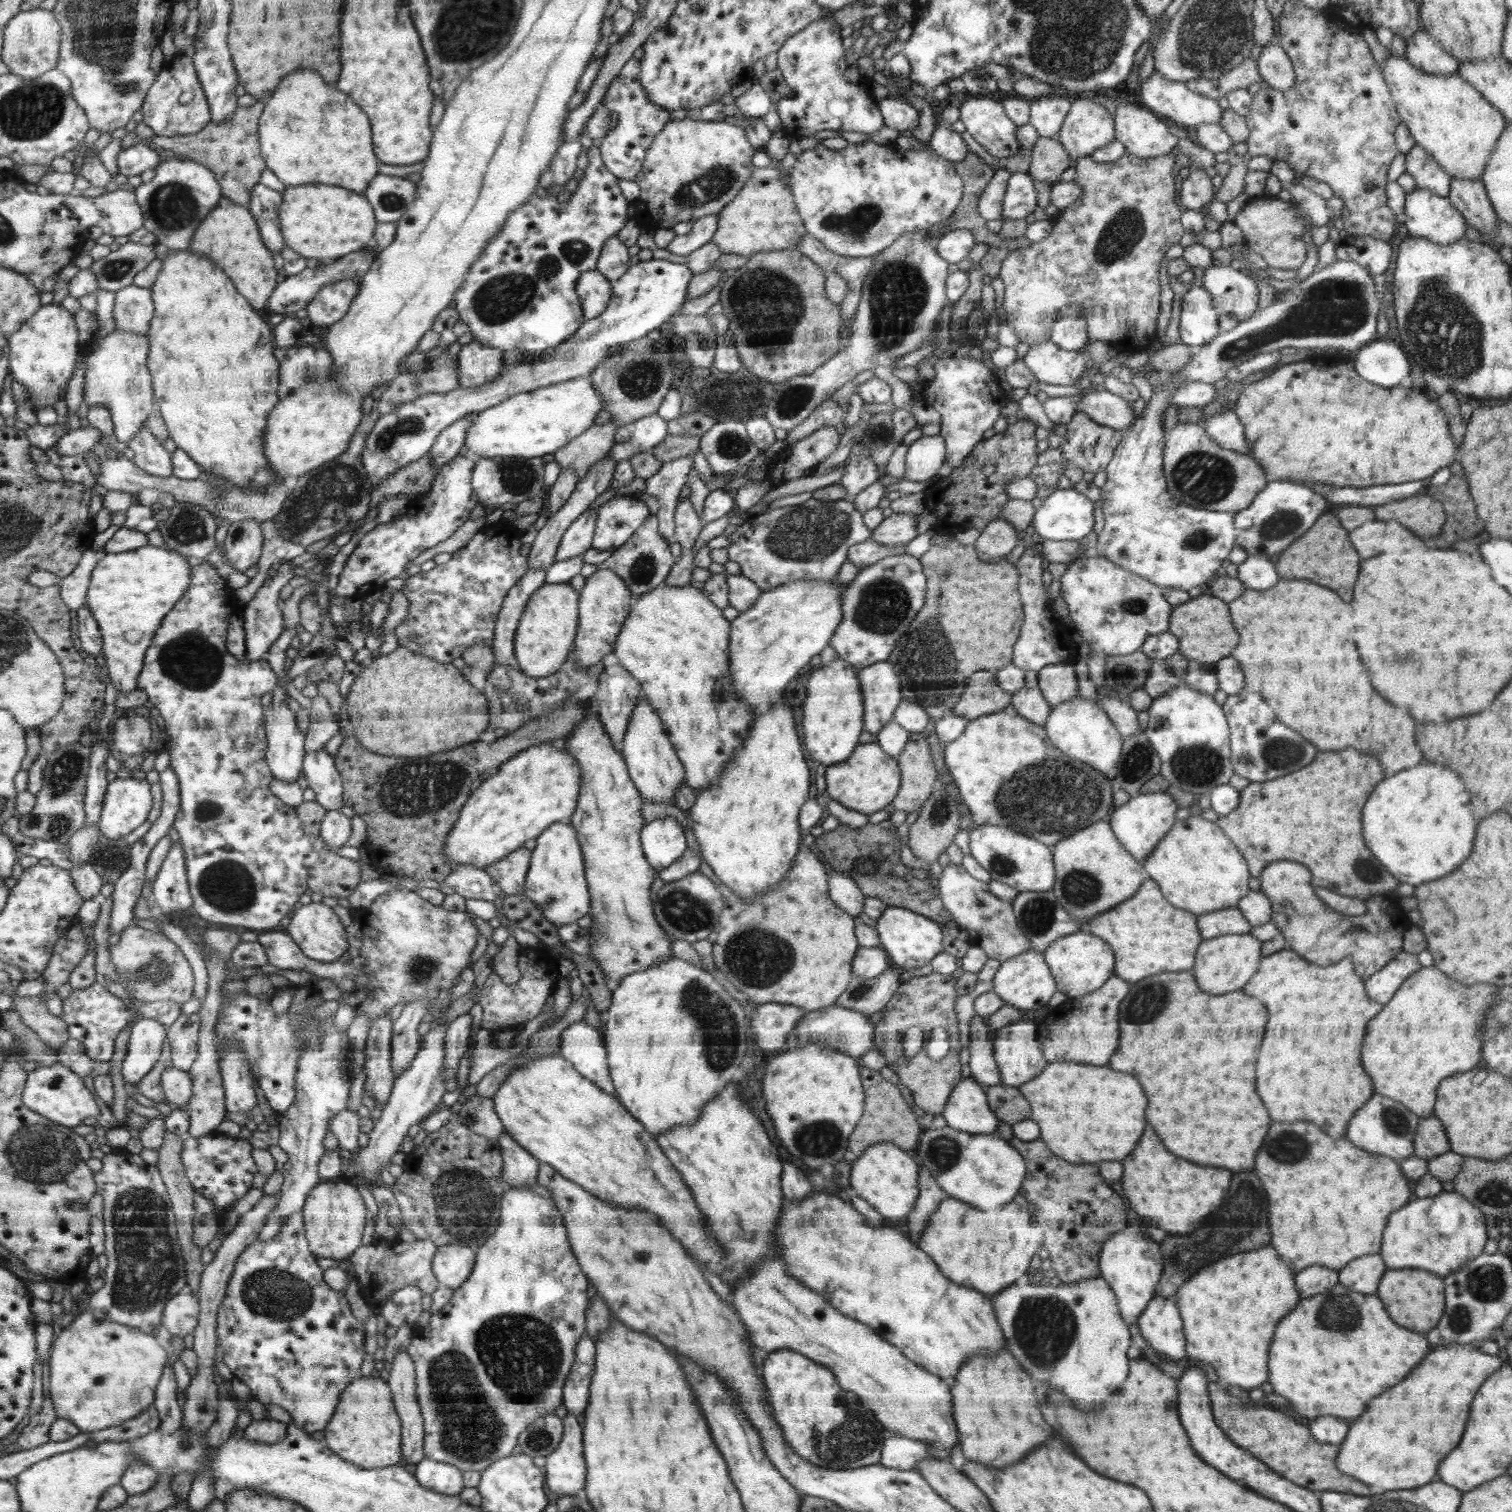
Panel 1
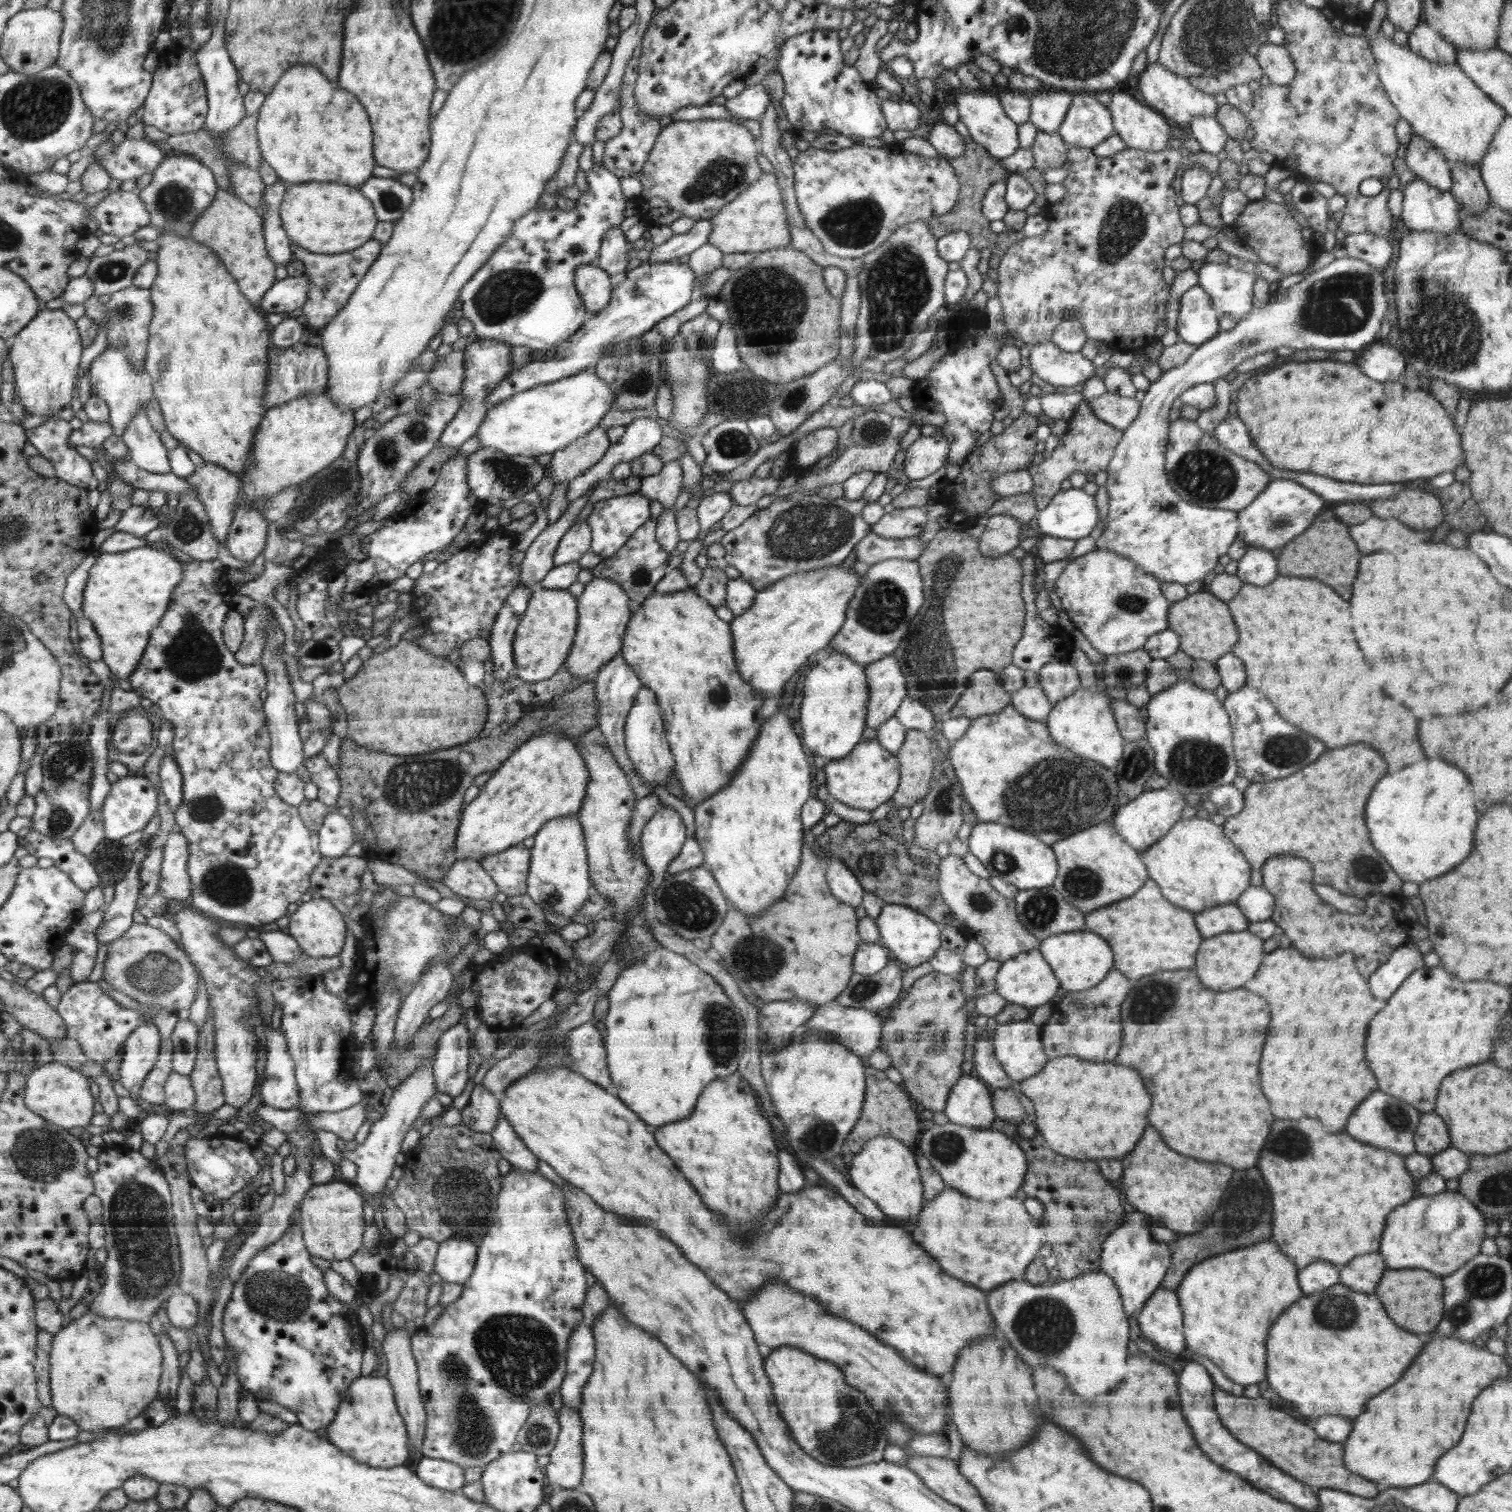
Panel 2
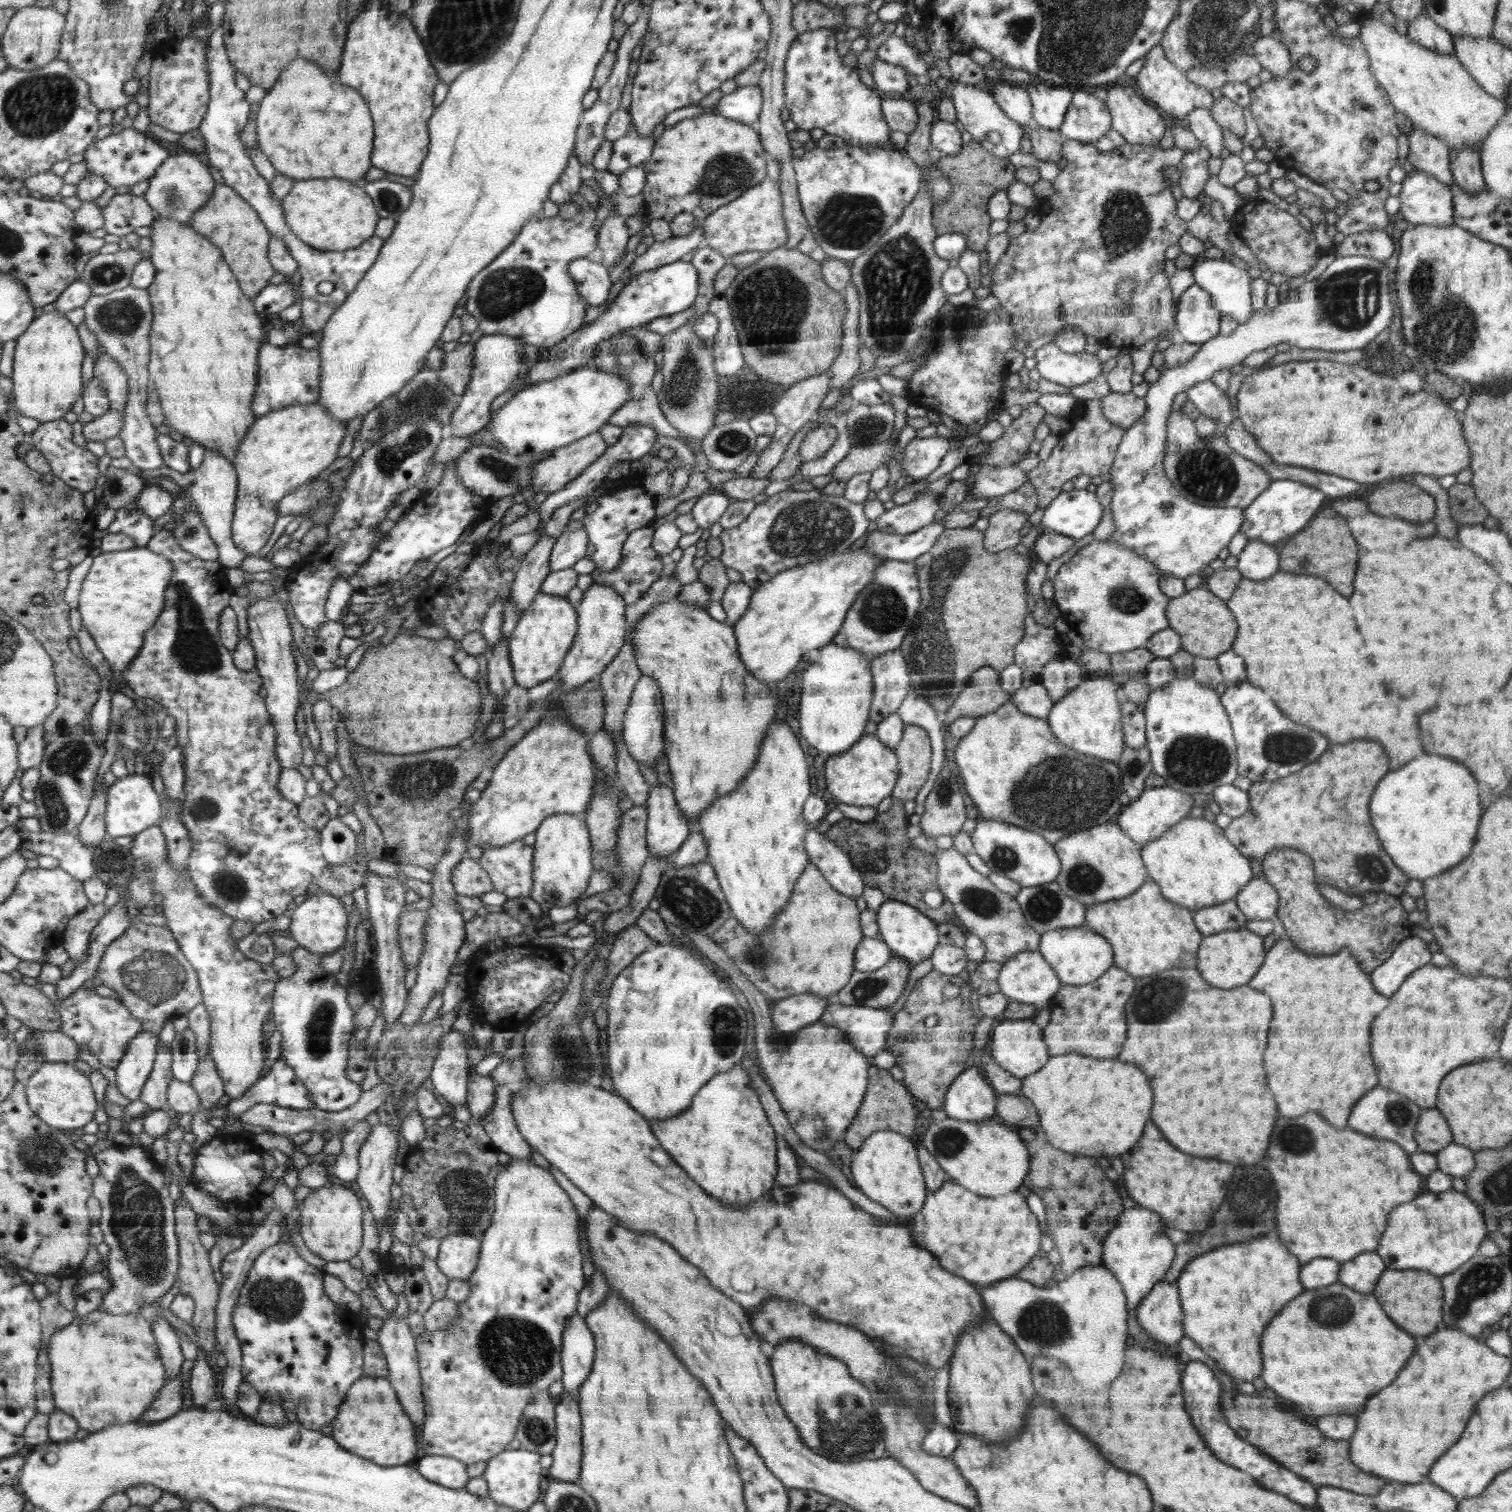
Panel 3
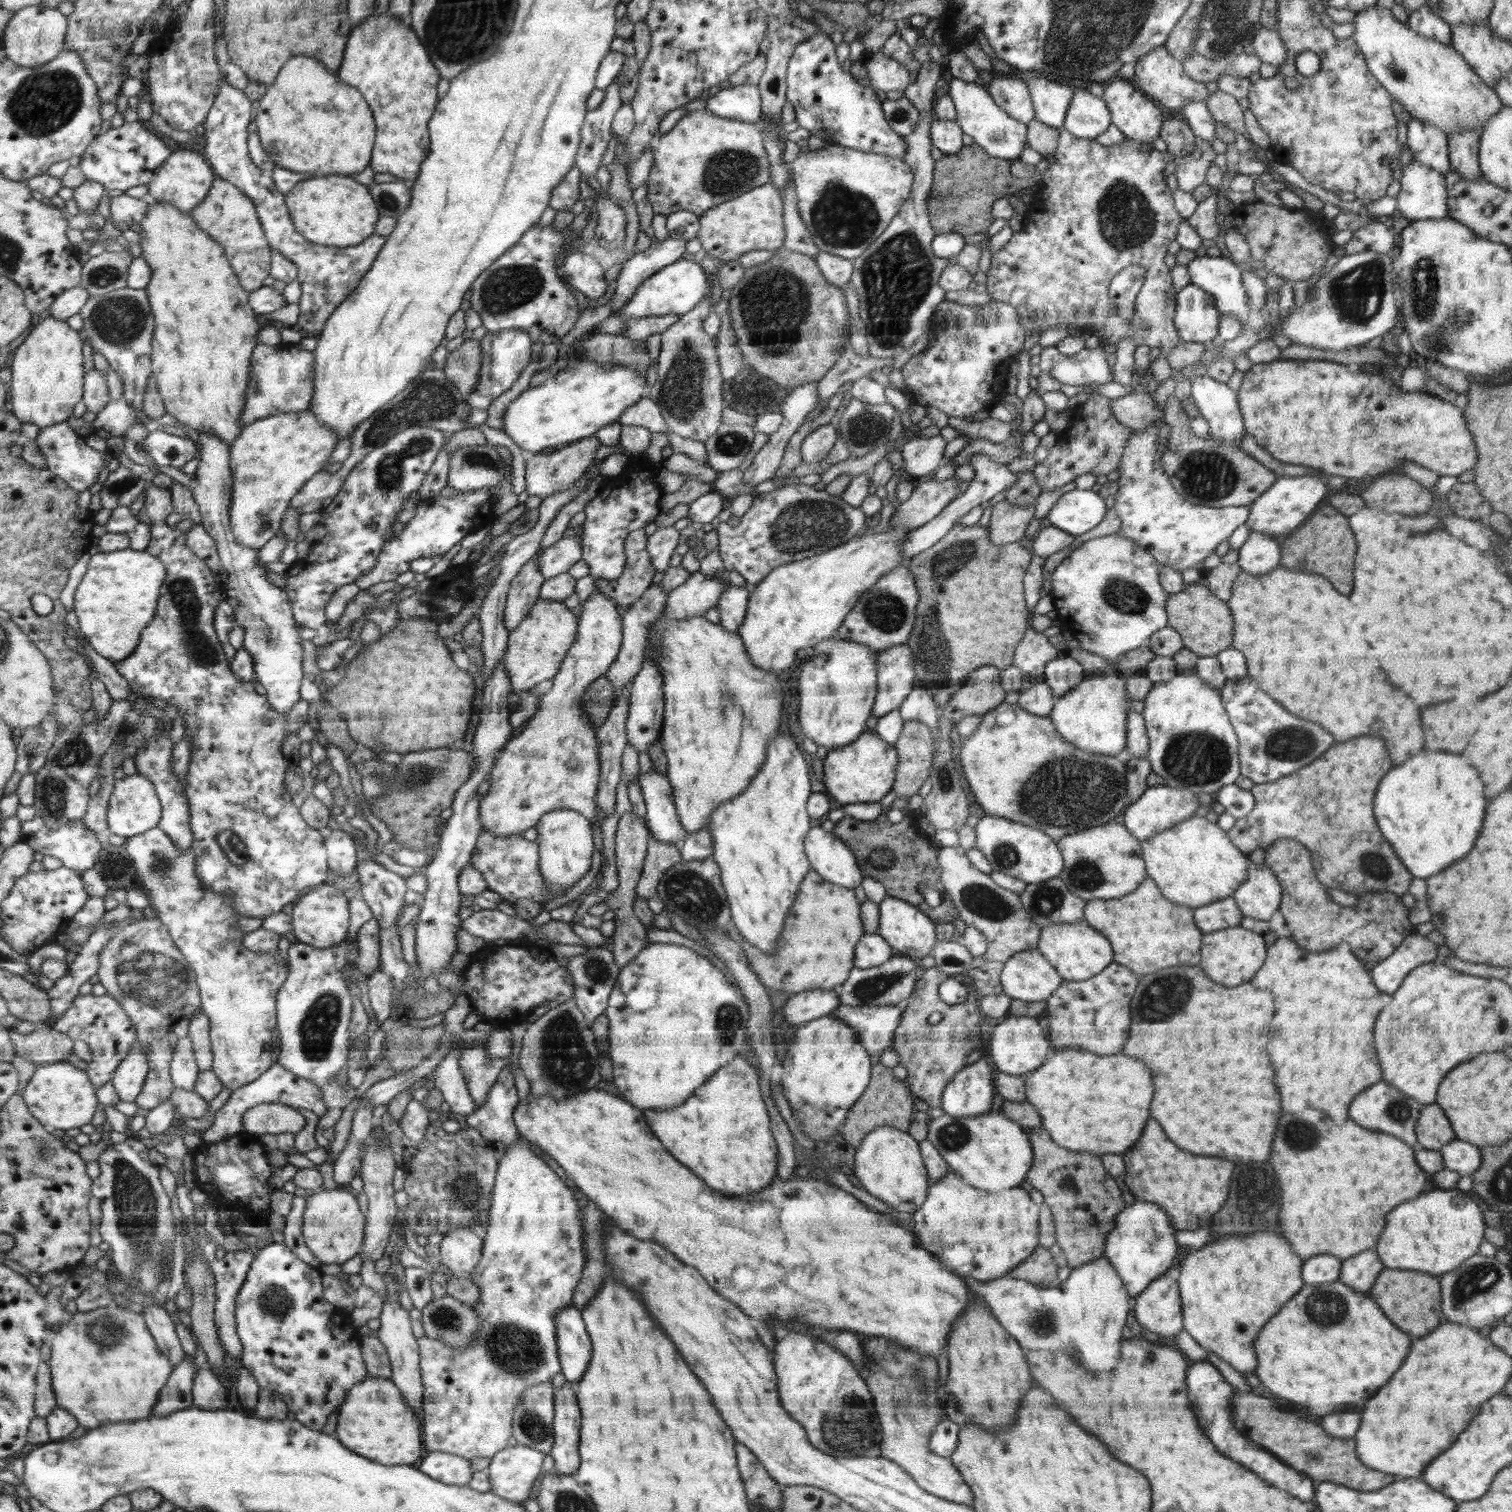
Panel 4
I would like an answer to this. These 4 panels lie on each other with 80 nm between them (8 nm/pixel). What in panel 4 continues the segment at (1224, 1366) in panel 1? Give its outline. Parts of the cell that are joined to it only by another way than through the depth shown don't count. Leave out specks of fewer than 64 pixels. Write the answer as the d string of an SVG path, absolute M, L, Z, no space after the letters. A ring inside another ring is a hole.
M1256 1232L1246 1238L1224 1238L1204 1246L1184 1257L1174 1276L1179 1284L1182 1303L1183 1328L1208 1352L1225 1360L1243 1376L1254 1373L1257 1360L1252 1344L1262 1326L1276 1314L1304 1286L1300 1276L1302 1262L1290 1244L1274 1232Z

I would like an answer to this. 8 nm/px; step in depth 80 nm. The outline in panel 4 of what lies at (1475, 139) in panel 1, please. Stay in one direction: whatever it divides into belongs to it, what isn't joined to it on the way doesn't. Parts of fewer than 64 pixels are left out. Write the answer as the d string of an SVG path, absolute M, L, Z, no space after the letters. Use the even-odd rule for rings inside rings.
M1376 4L1366 10L1358 11L1353 23L1355 31L1352 38L1356 41L1359 51L1365 56L1370 72L1391 94L1393 100L1399 102L1414 119L1442 129L1447 136L1460 133L1462 129L1472 129L1480 134L1484 125L1503 107L1495 90L1481 81L1454 47L1414 32L1407 23L1400 23L1390 9L1384 9Z

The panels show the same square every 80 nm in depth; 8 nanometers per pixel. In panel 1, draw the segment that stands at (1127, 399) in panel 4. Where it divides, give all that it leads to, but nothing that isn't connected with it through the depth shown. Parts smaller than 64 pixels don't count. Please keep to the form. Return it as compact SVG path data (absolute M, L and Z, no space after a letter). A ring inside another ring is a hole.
M1105 388L1101 391L1085 391L1075 413L1083 412L1094 422L1124 431L1134 422L1132 404Z

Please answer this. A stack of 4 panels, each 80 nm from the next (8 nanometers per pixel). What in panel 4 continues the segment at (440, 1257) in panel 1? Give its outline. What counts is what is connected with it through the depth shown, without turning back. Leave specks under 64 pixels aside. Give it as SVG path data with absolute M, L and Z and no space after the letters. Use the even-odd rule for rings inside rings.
M455 1228L443 1235L437 1259L454 1274L470 1275L481 1260L484 1239L479 1238L472 1229Z

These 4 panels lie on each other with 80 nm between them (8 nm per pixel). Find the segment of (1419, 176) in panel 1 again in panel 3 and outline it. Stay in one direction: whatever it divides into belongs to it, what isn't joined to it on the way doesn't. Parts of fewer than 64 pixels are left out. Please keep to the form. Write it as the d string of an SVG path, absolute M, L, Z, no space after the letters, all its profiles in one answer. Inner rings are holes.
M1418 127L1412 128L1408 139L1410 153L1407 159L1414 169L1421 170L1450 186L1450 183L1453 182L1449 165L1450 146Z

